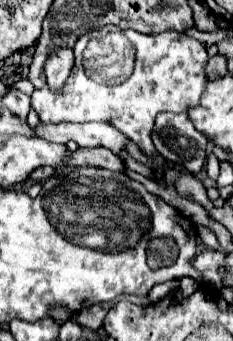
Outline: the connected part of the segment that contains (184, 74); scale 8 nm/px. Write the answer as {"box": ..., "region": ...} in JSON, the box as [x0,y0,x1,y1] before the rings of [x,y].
{"box":[31,30,209,156],"region":[[[123,30],[123,34],[133,42],[137,50],[135,60],[135,72],[131,78],[117,86],[95,86],[93,80],[89,80],[81,66],[81,56],[89,38],[101,34],[101,32],[85,32],[77,39],[73,46],[75,66],[71,76],[67,78],[67,84],[63,84],[61,90],[51,90],[47,84],[33,92],[31,106],[39,114],[41,122],[107,122],[121,130],[125,136],[129,136],[147,156],[157,154],[153,142],[151,142],[151,128],[155,122],[155,116],[159,112],[187,112],[191,106],[199,104],[199,98],[205,90],[207,76],[205,76],[205,64],[209,60],[205,48],[191,36],[167,30],[161,34],[139,34],[135,30]]]}

